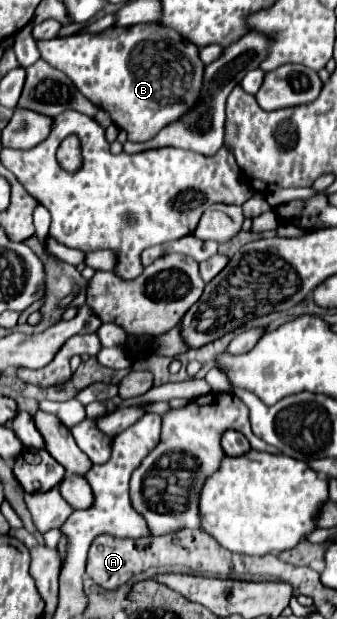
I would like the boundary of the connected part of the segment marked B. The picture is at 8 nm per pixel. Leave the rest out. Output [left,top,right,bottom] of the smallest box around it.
[36,24,204,142]

